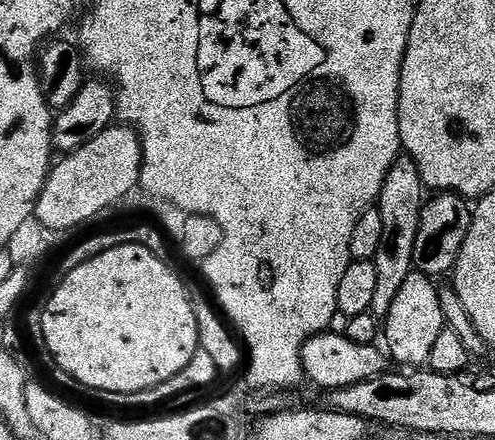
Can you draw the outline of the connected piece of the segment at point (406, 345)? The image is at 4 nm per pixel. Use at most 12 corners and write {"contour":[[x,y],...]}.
{"contour":[[408,275],[383,316],[383,346],[423,368],[446,329],[429,276]]}

